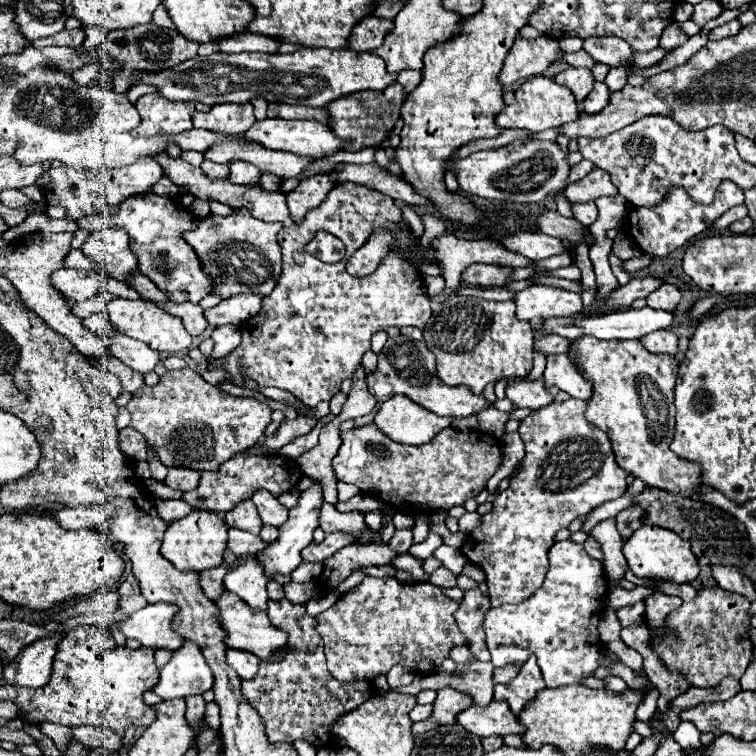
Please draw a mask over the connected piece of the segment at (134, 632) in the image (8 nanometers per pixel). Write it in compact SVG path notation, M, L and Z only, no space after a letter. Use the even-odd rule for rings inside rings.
M148 604L146 608L134 612L128 616L126 622L120 624L120 630L126 638L136 638L144 646L154 648L166 648L166 650L178 650L184 644L184 638L172 630L172 620L178 614L178 608L174 604Z

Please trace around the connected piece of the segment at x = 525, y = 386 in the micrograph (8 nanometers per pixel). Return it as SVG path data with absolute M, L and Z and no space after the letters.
M516 380L508 384L506 388L506 398L510 398L518 408L532 408L538 410L542 406L548 406L554 396L556 388L546 388L544 380Z

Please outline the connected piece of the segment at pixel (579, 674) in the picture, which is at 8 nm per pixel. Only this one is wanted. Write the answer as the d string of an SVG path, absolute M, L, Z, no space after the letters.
M572 540L556 542L550 552L550 568L546 574L546 580L540 590L536 590L530 598L518 602L518 604L504 604L498 608L492 608L486 614L484 630L486 630L486 644L492 654L490 662L496 668L502 668L506 664L518 664L522 666L532 654L538 660L538 666L544 674L548 688L558 688L566 684L580 684L584 678L592 676L598 668L598 658L602 654L602 644L598 636L598 622L606 608L606 576L604 568L598 560L588 556L582 544L574 544Z

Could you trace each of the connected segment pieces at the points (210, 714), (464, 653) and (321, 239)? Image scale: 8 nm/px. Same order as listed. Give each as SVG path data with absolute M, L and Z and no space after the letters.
M210 702L206 706L206 724L212 728L212 730L220 730L220 708L216 702Z
M460 646L456 650L452 650L450 658L456 662L456 664L466 664L466 662L474 662L476 658L472 656L472 652L466 648L466 646Z
M328 232L316 234L316 238L308 244L308 250L312 256L324 262L340 262L344 258L344 244Z

